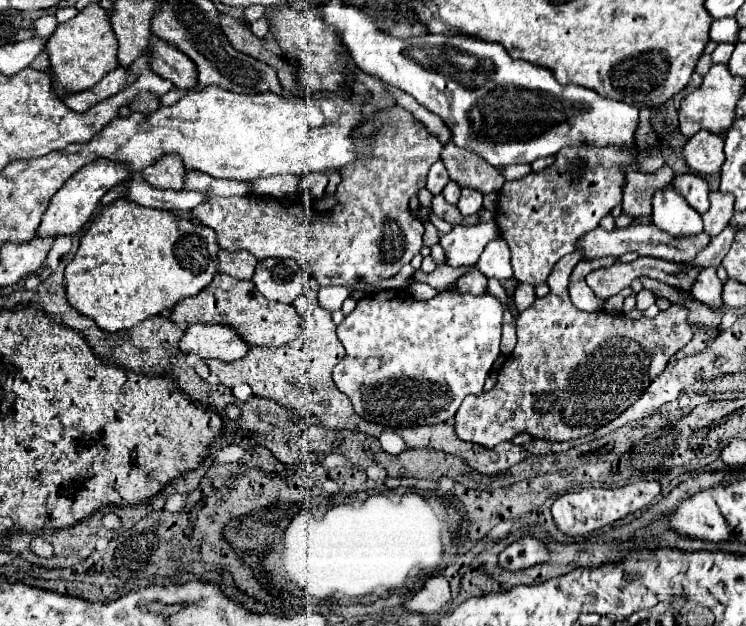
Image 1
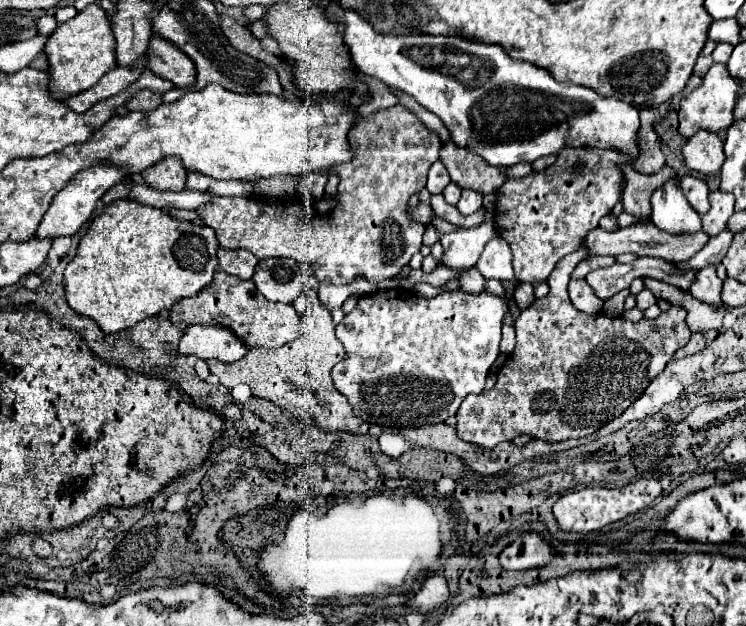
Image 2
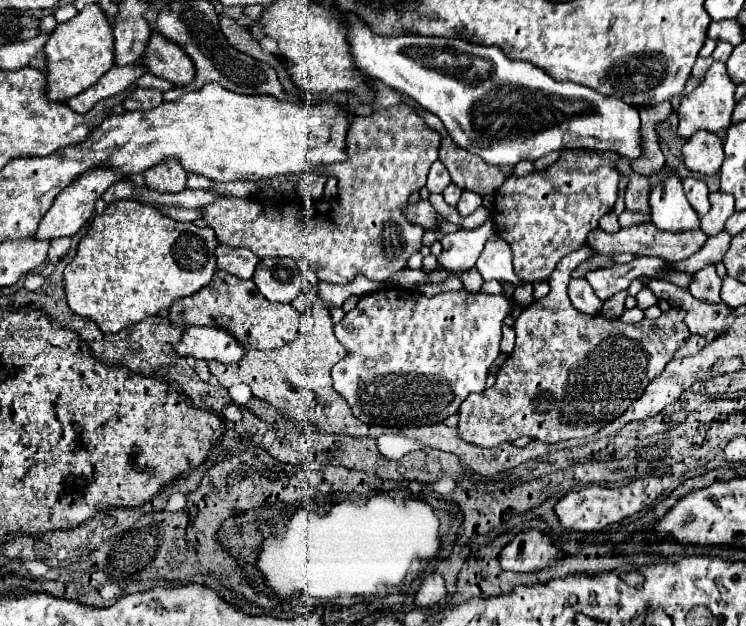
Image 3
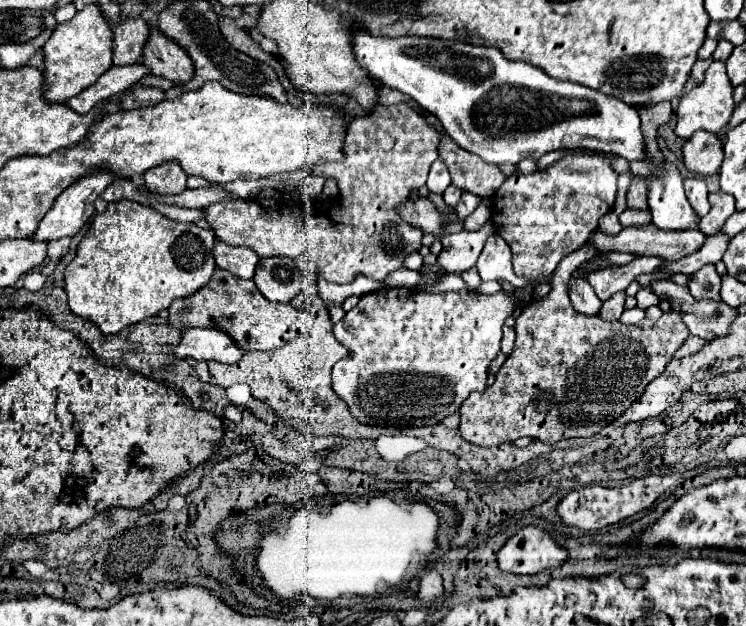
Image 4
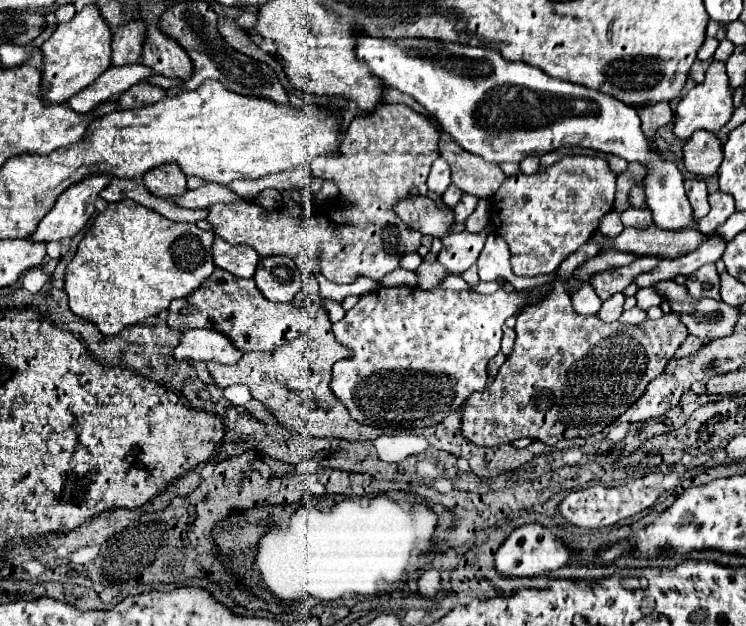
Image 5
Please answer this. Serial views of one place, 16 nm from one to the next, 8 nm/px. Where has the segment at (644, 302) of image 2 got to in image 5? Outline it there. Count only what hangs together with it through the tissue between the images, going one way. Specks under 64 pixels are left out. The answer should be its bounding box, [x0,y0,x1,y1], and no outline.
[636,288,664,310]

